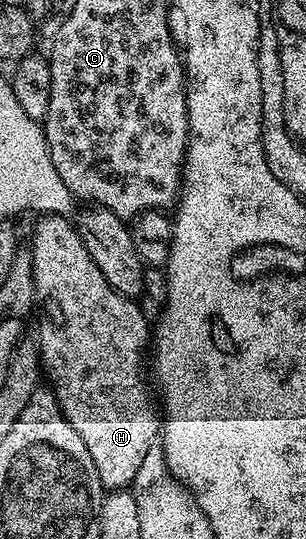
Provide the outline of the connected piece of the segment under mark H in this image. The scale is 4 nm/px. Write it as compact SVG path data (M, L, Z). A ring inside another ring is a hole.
M47 216L33 227L30 248L35 308L38 313L40 309L40 364L47 380L48 377L52 380L50 388L62 415L70 427L78 431L82 443L86 443L86 451L90 451L90 459L94 459L94 467L98 467L105 490L124 491L135 482L138 467L142 467L142 459L146 459L146 451L157 444L162 433L162 417L146 376L150 321L148 325L133 298L122 296L117 289L110 287L110 283L106 283L106 275L102 275L94 259L90 259L73 222L68 217Z

